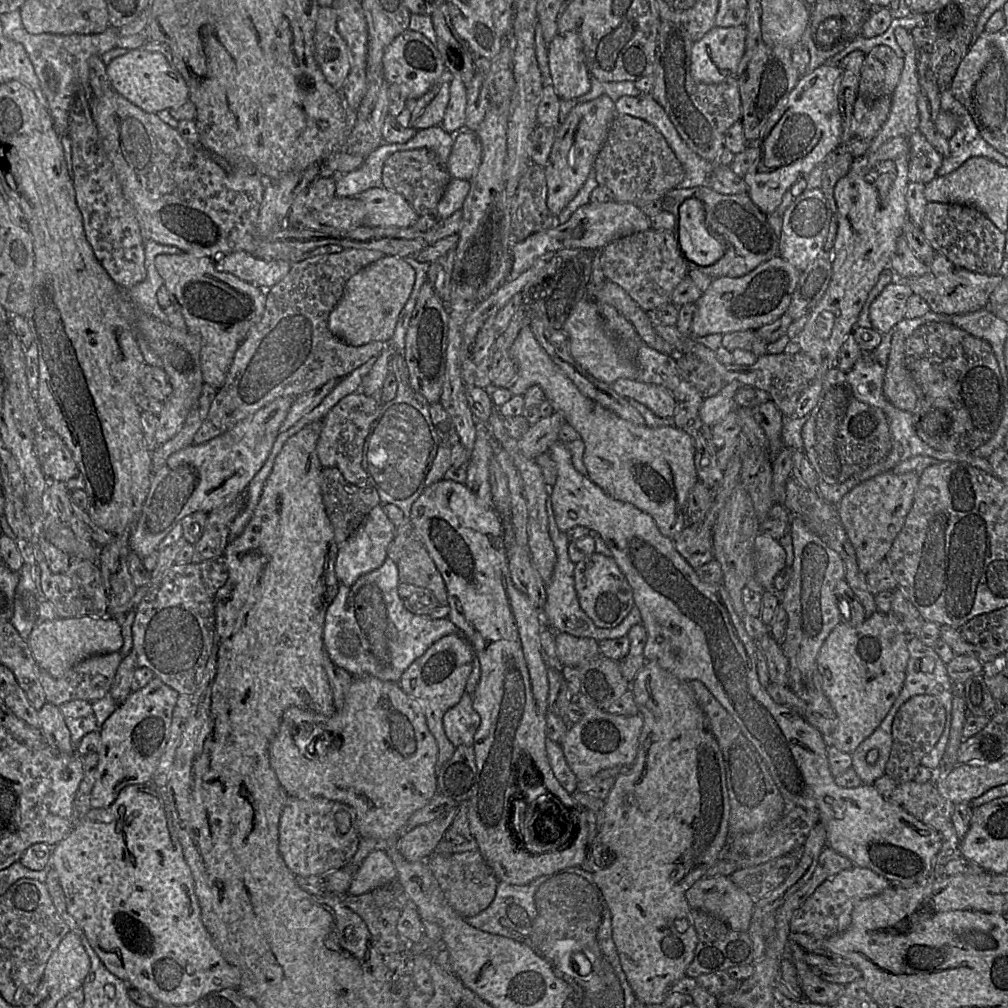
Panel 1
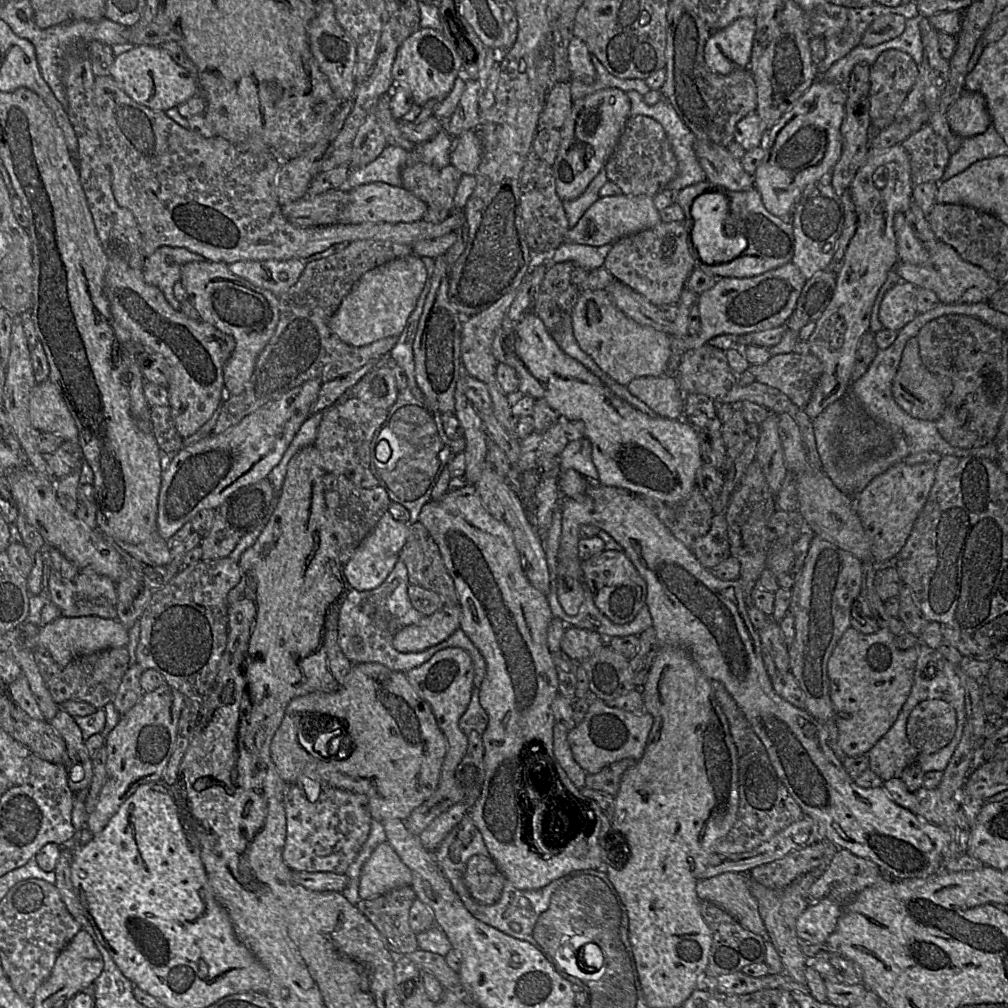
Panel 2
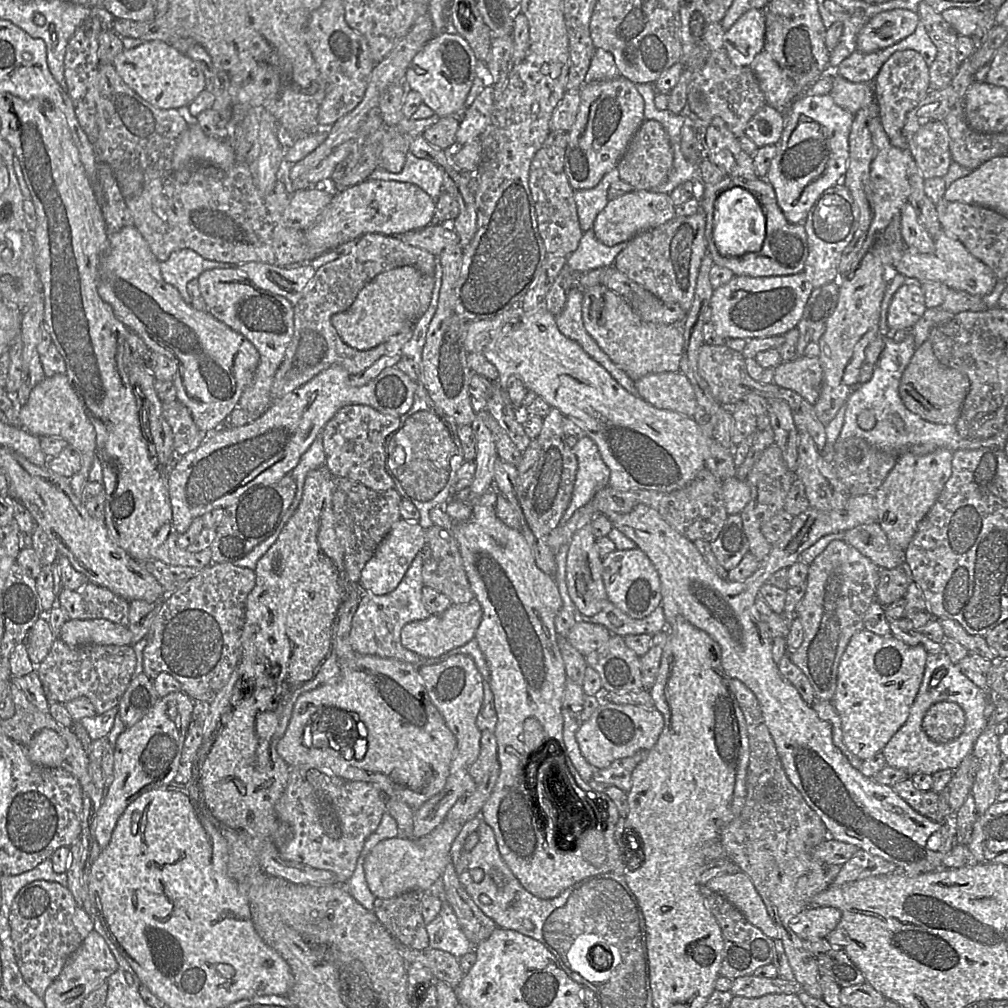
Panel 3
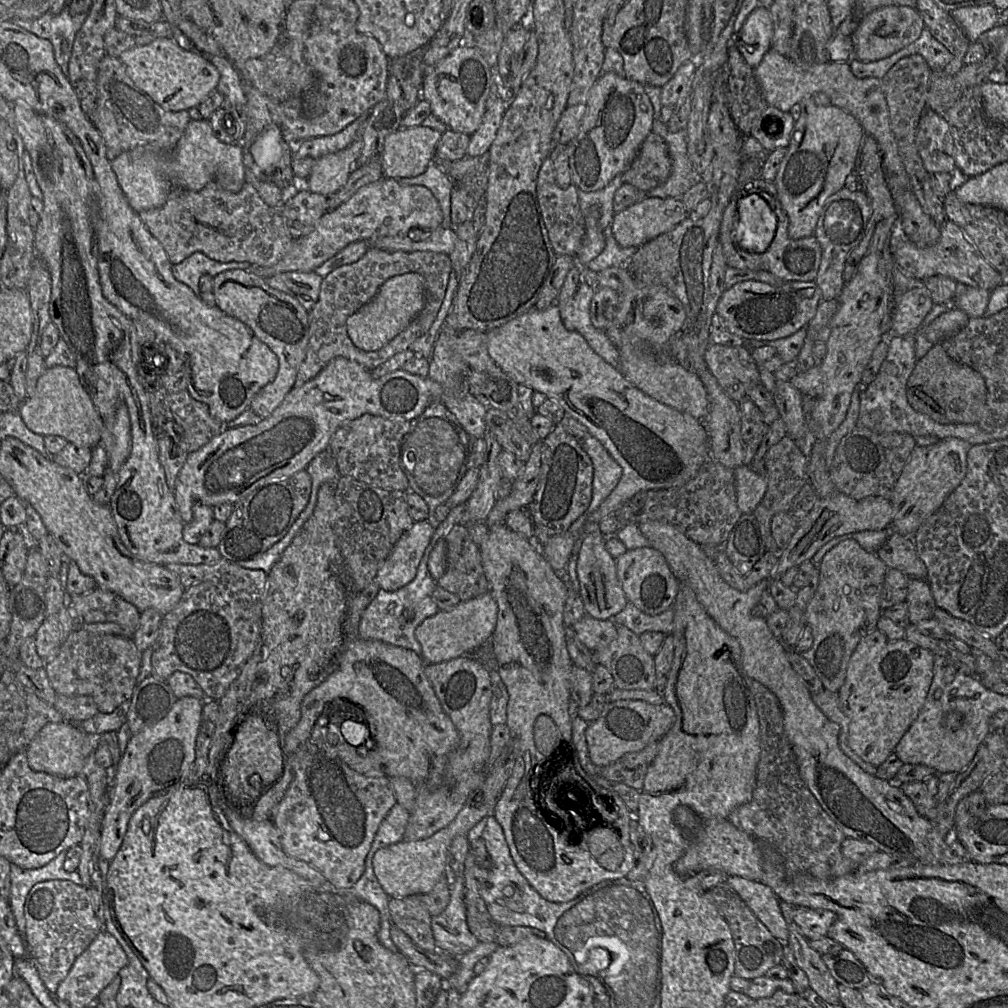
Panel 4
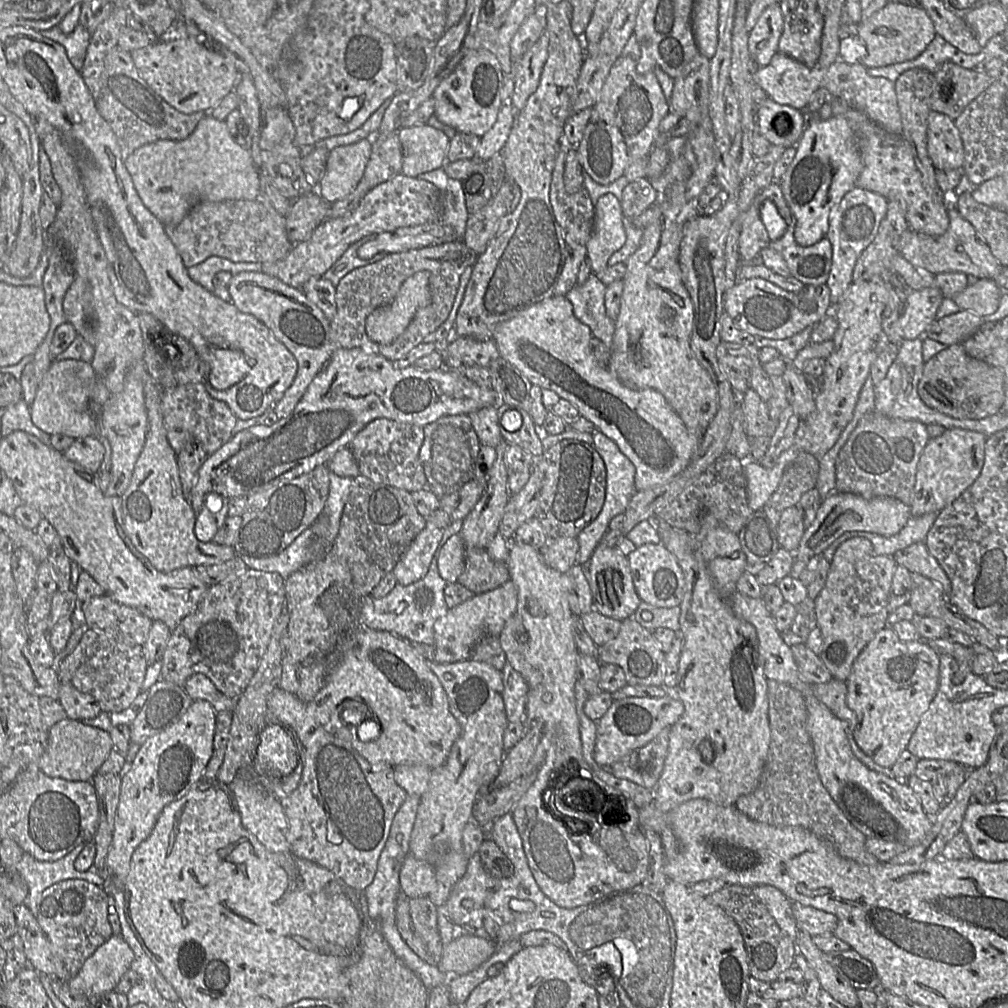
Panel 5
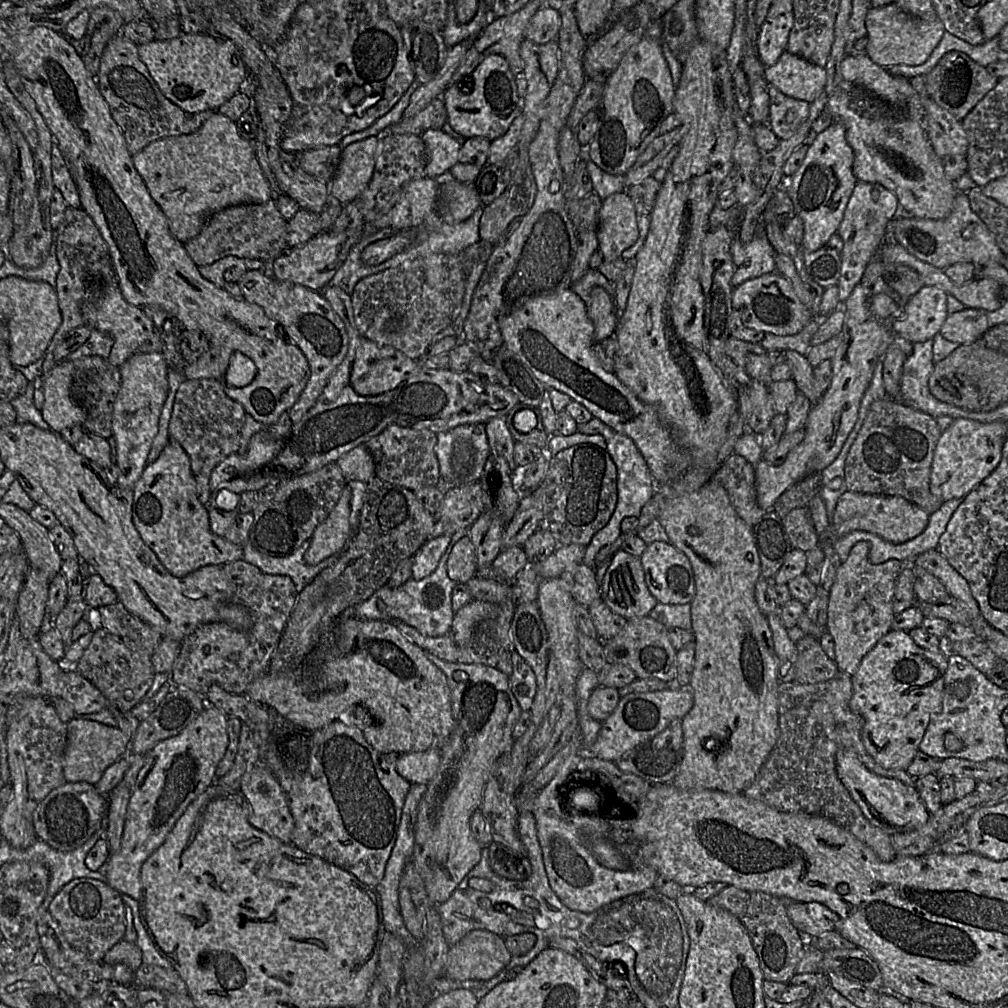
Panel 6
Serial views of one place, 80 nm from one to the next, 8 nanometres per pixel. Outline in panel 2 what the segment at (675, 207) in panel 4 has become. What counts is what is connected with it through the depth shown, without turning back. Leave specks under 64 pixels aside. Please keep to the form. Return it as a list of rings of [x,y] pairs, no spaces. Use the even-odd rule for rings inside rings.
[[[624,194],[600,198],[587,209],[577,224],[568,230],[564,243],[600,247],[653,228],[661,223],[660,211],[655,207],[653,200],[653,196],[629,196]]]

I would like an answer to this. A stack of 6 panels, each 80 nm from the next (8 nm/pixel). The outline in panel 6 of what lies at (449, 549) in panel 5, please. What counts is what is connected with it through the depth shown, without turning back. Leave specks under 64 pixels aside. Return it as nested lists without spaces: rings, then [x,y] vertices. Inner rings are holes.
[[[467,535],[452,547],[446,567],[448,577],[456,583],[467,583],[475,576],[475,547]]]

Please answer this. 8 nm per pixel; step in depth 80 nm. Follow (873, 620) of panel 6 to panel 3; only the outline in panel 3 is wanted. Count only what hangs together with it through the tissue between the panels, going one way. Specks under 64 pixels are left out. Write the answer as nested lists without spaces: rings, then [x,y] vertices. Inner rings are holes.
[[[843,540],[829,543],[809,565],[805,594],[796,611],[803,626],[803,642],[799,648],[790,650],[790,659],[808,678],[815,699],[832,701],[841,657],[851,637],[865,630],[865,613],[876,601],[880,570]]]

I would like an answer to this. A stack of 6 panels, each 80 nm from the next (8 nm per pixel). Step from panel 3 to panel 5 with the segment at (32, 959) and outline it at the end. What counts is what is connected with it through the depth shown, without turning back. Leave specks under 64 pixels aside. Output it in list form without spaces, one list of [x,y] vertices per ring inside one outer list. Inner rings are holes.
[[[81,879],[63,880],[42,892],[33,915],[70,975],[76,975],[86,959],[113,935],[109,908],[110,896],[104,888]]]

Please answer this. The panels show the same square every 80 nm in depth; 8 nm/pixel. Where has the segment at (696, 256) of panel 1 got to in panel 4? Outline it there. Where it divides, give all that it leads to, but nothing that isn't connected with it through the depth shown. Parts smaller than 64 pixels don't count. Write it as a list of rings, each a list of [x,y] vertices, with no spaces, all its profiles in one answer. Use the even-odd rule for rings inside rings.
[[[739,191],[734,200],[737,204],[737,222],[731,233],[734,244],[750,252],[766,251],[776,234],[776,214],[757,194]]]

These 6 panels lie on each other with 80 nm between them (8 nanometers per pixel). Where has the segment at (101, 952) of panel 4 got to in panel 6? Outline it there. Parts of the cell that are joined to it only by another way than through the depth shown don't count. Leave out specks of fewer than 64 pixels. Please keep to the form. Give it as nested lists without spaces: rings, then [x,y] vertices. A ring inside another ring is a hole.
[[[126,906],[127,928],[124,940],[115,944],[104,955],[102,962],[107,964],[123,963],[130,966],[134,971],[143,964],[141,950],[136,945],[137,932],[133,928],[133,916],[131,908]]]

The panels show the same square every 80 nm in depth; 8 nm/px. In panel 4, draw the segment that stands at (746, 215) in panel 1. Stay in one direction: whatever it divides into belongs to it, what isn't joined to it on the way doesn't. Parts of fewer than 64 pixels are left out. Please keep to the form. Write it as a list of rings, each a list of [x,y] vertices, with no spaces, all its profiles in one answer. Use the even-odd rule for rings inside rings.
[[[765,179],[751,180],[741,186],[741,191],[757,194],[769,204],[778,219],[777,230],[773,241],[762,253],[750,252],[737,247],[731,237],[732,229],[737,222],[737,204],[735,200],[732,200],[725,209],[719,235],[727,266],[738,269],[765,270],[783,281],[815,282],[822,259],[821,245],[815,236],[800,239],[790,237],[789,219],[782,208],[775,183]]]

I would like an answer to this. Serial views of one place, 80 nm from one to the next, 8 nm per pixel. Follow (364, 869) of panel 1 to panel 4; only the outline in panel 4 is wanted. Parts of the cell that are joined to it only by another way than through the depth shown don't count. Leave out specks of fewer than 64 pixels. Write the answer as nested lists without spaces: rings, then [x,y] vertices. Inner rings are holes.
[[[485,801],[464,805],[455,819],[432,836],[416,841],[402,840],[376,851],[372,859],[374,875],[390,899],[403,898],[416,894],[428,894],[445,879],[449,862],[449,847],[453,839],[467,832],[479,821],[492,816],[496,801]]]

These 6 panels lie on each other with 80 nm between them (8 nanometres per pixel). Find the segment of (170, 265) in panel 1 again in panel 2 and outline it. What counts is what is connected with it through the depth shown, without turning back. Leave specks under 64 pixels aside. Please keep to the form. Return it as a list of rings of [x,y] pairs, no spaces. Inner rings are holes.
[[[207,259],[204,261],[195,261],[195,262],[189,262],[189,263],[184,264],[181,268],[180,283],[188,294],[188,300],[197,310],[197,312],[199,314],[199,319],[204,321],[204,322],[211,324],[212,326],[216,327],[217,329],[219,329],[223,333],[231,336],[235,340],[235,350],[234,350],[231,358],[227,362],[226,367],[225,367],[225,387],[226,387],[226,394],[227,394],[231,391],[231,379],[234,376],[239,376],[240,379],[235,380],[235,387],[236,387],[236,390],[241,390],[242,388],[244,388],[244,385],[245,385],[245,383],[249,377],[249,374],[250,374],[251,368],[254,364],[254,361],[256,360],[257,356],[261,352],[262,348],[265,346],[265,344],[268,342],[268,340],[273,335],[274,330],[277,326],[277,323],[279,320],[279,314],[280,314],[278,297],[275,296],[269,290],[259,288],[257,286],[253,285],[252,283],[250,283],[249,281],[247,281],[246,279],[241,278],[241,277],[233,274],[228,269],[227,265],[220,263],[220,262],[210,261]]]

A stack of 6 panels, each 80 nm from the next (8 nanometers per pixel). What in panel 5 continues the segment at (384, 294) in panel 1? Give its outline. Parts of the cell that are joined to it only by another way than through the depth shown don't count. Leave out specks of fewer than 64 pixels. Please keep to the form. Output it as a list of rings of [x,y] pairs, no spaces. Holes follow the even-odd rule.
[[[429,273],[413,274],[403,282],[390,304],[376,308],[368,315],[367,336],[378,345],[391,343],[404,332],[415,313],[430,302]]]

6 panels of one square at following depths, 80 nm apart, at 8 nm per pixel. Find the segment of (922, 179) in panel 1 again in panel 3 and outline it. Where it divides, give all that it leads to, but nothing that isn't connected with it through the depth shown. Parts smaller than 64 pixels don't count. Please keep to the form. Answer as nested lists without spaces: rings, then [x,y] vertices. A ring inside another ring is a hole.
[[[931,121],[908,136],[908,150],[924,179],[943,178],[953,161],[944,121]]]

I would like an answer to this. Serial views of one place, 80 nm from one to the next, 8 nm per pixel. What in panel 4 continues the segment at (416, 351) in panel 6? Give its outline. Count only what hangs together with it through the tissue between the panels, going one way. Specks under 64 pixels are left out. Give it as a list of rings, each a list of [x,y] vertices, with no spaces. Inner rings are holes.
[[[369,246],[356,262],[336,268],[323,278],[319,298],[308,311],[311,337],[304,360],[299,365],[294,388],[315,377],[330,361],[345,357],[371,371],[397,353],[407,350],[425,334],[435,321],[446,295],[450,275],[453,272],[449,254],[431,251],[385,251]],[[409,272],[421,274],[426,280],[425,306],[410,324],[384,347],[375,351],[357,348],[347,334],[346,321],[360,307],[368,303],[389,278]]]

